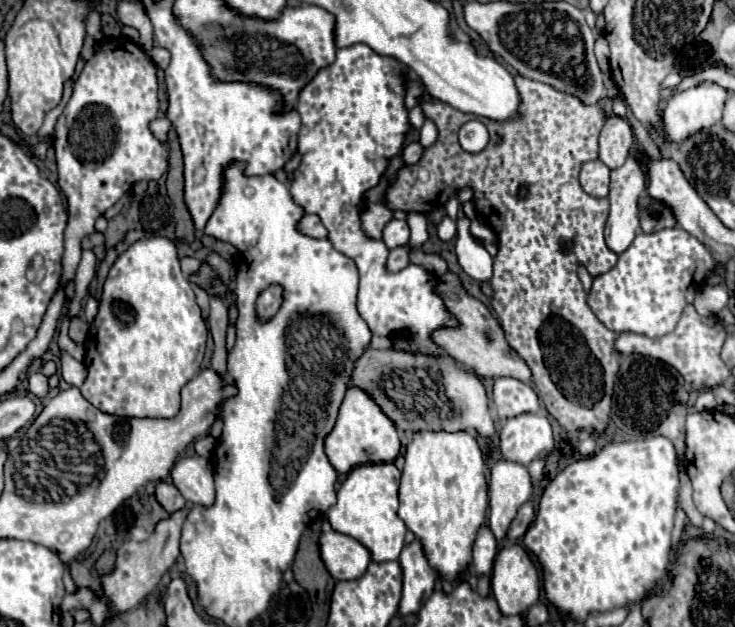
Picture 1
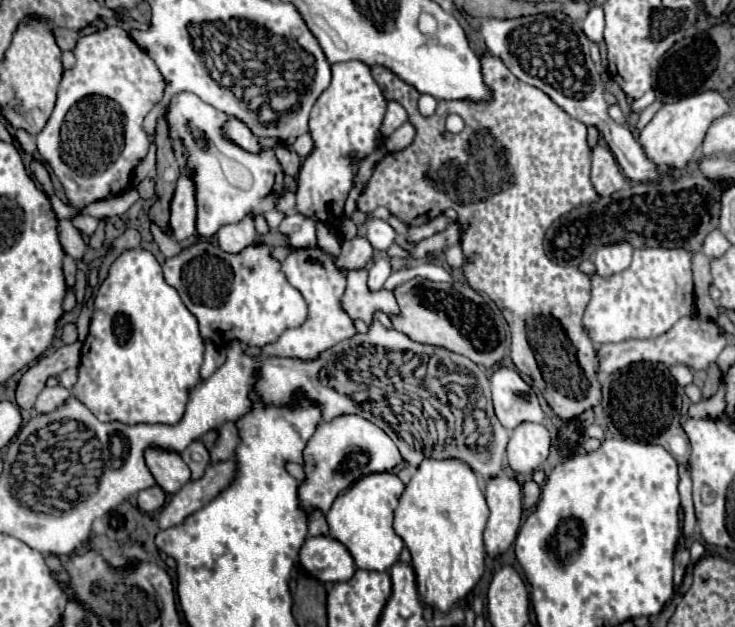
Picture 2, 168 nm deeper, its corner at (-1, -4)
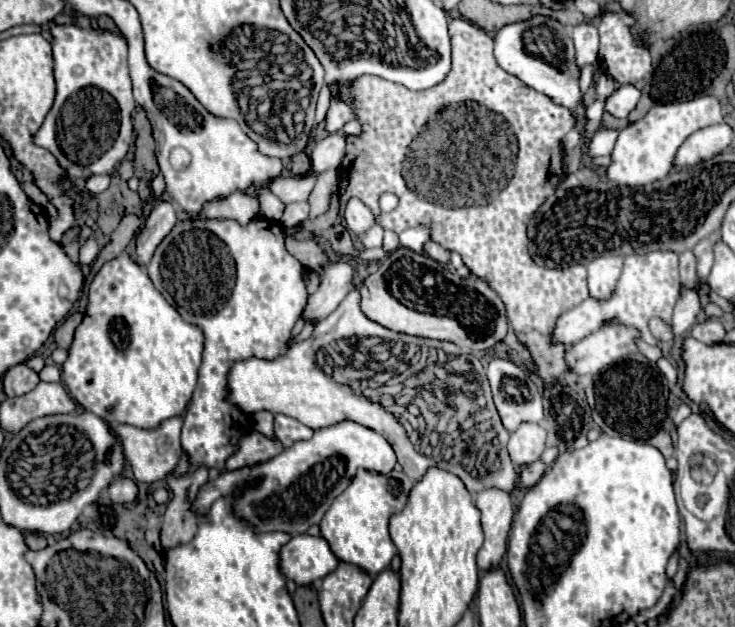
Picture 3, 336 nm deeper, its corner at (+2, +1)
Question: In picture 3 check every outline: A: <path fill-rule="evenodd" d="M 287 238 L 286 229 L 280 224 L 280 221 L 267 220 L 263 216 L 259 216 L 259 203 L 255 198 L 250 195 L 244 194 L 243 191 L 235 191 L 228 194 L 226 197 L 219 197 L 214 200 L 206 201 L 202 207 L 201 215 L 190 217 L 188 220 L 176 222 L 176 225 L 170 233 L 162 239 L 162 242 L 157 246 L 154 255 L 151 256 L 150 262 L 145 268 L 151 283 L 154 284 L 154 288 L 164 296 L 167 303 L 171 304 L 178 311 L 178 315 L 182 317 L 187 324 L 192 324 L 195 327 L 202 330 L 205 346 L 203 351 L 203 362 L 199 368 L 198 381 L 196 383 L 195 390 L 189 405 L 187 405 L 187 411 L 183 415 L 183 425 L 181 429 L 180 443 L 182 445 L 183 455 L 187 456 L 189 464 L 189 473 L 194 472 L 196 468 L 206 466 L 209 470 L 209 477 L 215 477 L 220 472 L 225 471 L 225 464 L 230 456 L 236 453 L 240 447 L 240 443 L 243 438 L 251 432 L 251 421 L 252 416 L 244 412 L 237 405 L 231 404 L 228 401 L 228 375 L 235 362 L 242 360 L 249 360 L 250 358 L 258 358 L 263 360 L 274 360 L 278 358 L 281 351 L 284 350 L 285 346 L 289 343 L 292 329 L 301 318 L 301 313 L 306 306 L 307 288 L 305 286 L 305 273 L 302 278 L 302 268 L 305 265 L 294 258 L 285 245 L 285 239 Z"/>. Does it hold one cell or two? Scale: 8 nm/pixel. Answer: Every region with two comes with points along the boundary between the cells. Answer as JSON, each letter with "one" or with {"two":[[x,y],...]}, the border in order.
{"A":{"two":[[258,215],[254,215],[244,224],[233,218],[200,216]]}}

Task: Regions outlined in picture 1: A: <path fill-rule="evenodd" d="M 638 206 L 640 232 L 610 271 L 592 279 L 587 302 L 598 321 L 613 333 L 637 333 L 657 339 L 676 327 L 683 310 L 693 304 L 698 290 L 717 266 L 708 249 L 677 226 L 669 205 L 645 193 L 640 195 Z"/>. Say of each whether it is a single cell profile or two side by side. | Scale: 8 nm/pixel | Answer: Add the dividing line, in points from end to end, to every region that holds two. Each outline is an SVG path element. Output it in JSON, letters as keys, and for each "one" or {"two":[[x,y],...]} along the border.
{"A":{"two":[[676,226],[648,233],[640,231]]}}

